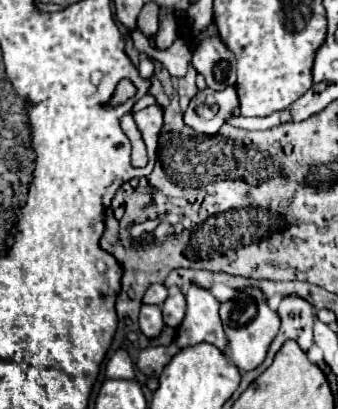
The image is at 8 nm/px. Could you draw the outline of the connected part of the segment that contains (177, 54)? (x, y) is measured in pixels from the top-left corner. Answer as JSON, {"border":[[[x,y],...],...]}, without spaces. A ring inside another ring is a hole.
{"border":[[[138,27],[132,29],[132,39],[134,39],[134,45],[140,53],[146,53],[148,57],[160,61],[170,71],[172,77],[184,77],[186,75],[186,69],[188,69],[190,59],[192,59],[192,43],[188,39],[178,37],[174,41],[174,45],[166,51],[160,51],[154,45],[150,45]]]}

